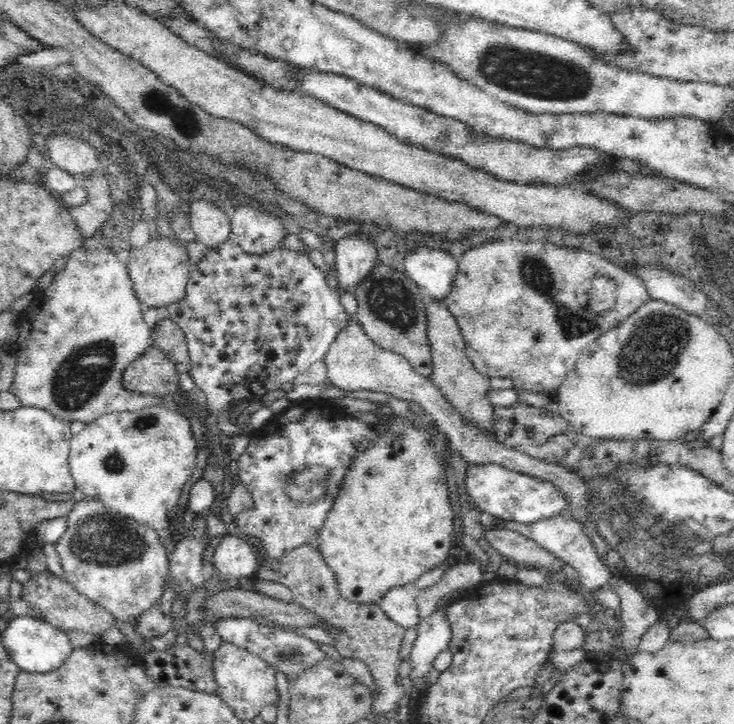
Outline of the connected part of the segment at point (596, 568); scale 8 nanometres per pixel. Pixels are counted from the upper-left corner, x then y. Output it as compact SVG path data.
M570 511L562 512L560 516L556 517L554 522L542 522L537 525L506 521L504 524L492 527L503 527L506 530L511 530L526 538L535 540L547 551L553 552L554 555L562 559L565 564L572 566L572 568L579 573L580 584L592 590L598 590L599 588L608 586L608 582L612 574L614 574L613 569L609 567L602 556L597 553L596 545L594 545L592 537L586 533L584 523L572 516Z

